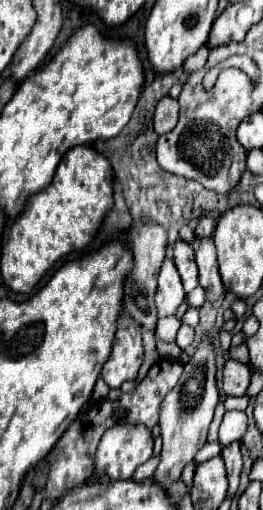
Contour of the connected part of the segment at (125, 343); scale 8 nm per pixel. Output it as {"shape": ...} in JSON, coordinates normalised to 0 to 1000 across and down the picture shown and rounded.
{"shape":[[[464,614],[449,625],[449,649],[426,676],[426,692],[388,720],[388,743],[418,759],[456,759],[471,747],[510,747],[548,708],[548,680],[532,661],[532,637]]]}

